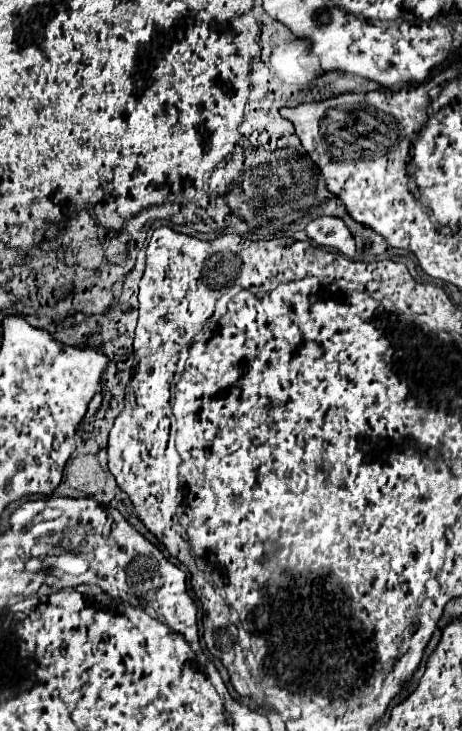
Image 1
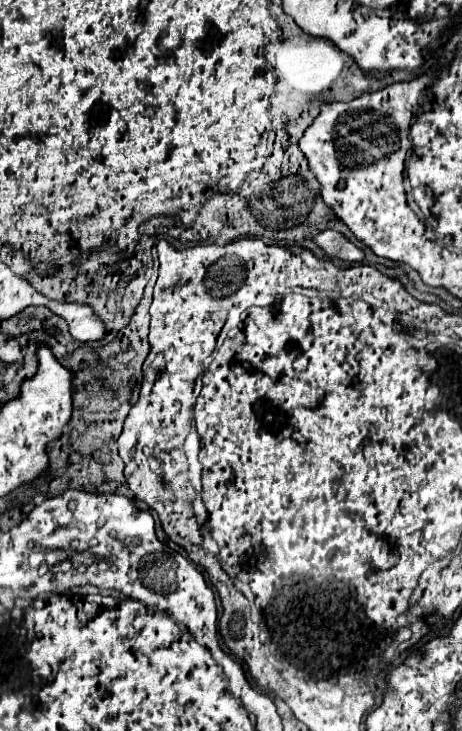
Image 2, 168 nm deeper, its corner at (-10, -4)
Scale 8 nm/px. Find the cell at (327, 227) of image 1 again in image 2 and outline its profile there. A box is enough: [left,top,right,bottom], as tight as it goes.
[314,231,364,263]

